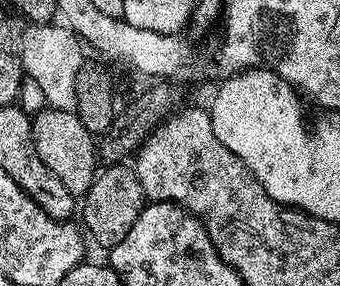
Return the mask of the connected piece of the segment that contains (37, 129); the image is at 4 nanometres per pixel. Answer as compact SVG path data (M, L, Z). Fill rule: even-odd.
M51 108L41 110L32 118L32 143L38 156L42 156L42 164L46 164L46 168L50 168L50 172L54 172L72 194L87 194L98 173L98 142L76 113Z

